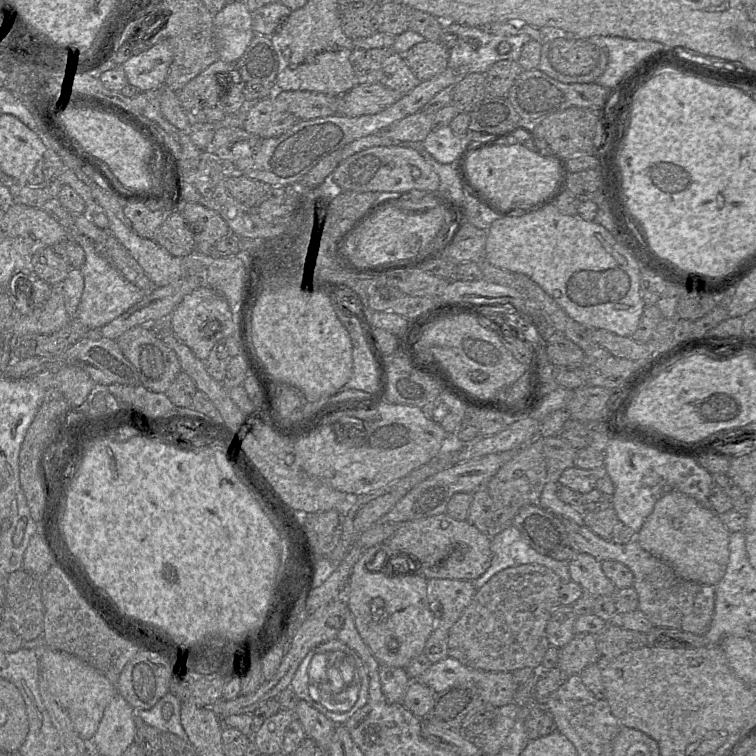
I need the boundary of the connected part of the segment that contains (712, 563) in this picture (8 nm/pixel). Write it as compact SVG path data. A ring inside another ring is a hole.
M679 491L663 494L635 535L635 539L644 550L668 563L678 576L708 586L715 586L725 574L729 562L729 537L730 532L722 523L721 517L710 506L703 506Z

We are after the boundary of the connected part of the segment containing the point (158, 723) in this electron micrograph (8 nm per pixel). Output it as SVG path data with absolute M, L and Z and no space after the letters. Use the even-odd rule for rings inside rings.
M169 691L151 709L134 709L135 724L137 728L147 724L189 741L181 724L181 705L180 699Z

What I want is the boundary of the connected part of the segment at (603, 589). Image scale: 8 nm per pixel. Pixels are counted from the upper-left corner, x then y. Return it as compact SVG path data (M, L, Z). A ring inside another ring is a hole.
M577 553L568 562L571 580L593 597L614 595L616 587L604 574L601 562L587 553Z

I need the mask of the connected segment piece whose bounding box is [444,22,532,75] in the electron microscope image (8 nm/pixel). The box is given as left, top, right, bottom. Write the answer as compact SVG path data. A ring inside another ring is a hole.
M444 22L444 31L453 33L459 37L457 45L449 51L448 68L461 75L468 75L471 73L486 74L496 62L501 60L518 61L522 47L532 39L527 34L492 34L485 31L483 28L464 26L455 22ZM503 41L511 45L511 50L501 55L497 51L497 46Z

